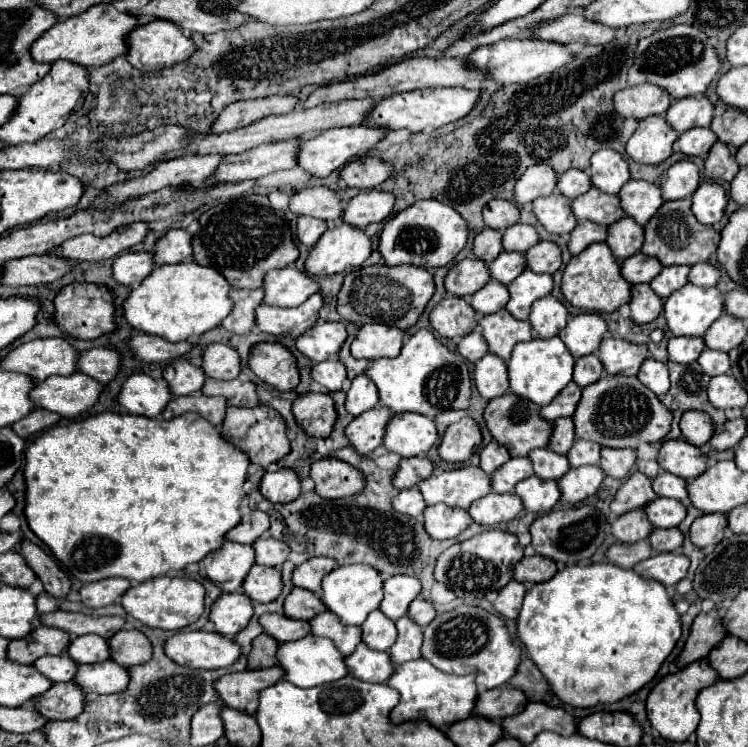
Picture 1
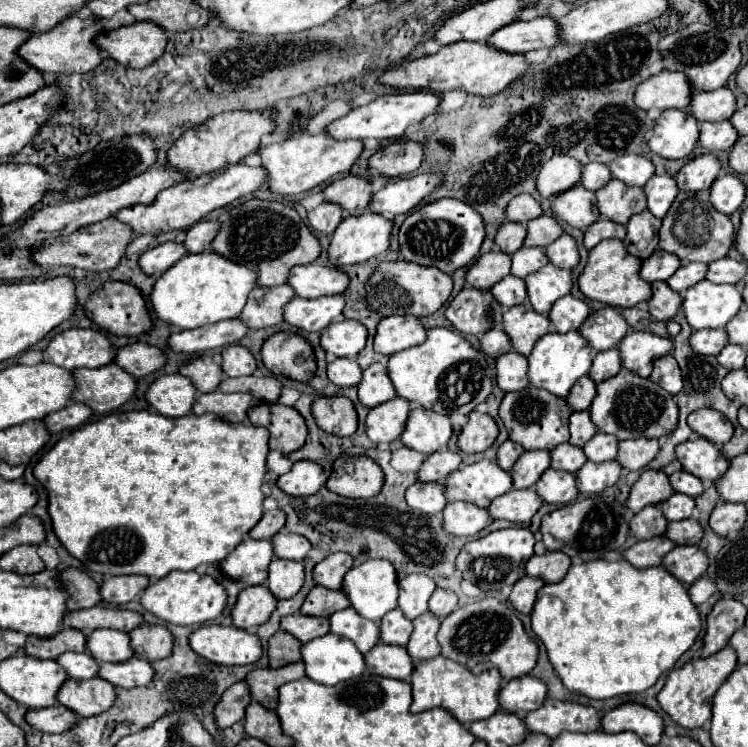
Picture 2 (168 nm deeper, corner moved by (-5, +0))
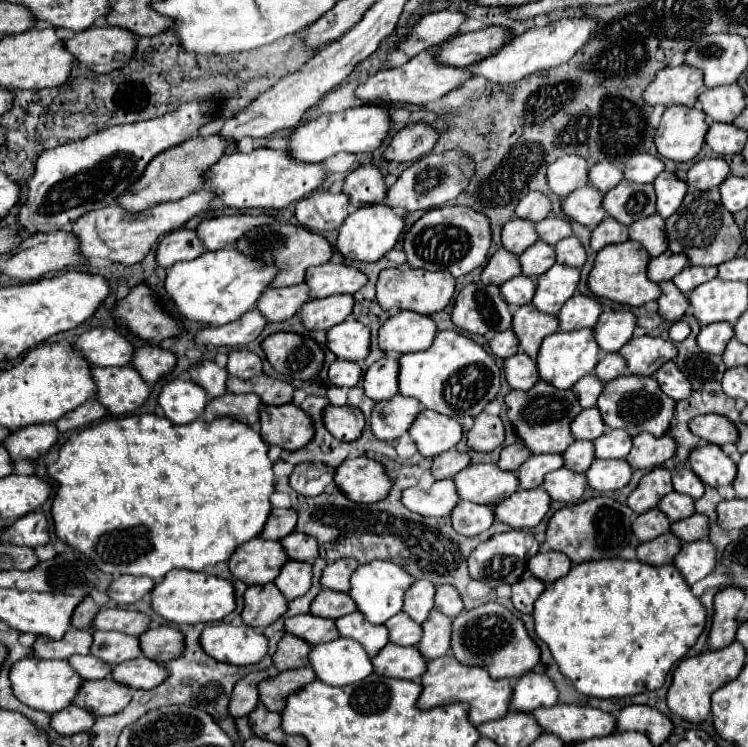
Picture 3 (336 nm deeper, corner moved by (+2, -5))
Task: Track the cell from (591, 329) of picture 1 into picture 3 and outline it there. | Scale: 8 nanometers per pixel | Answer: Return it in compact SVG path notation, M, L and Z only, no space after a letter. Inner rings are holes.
M605 311L593 327L593 337L601 351L619 351L633 335L635 317L629 311Z

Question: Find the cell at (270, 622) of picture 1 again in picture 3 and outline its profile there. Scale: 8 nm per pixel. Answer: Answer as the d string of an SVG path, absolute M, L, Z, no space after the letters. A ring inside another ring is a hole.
M295 615L289 617L285 621L285 631L295 635L295 637L303 637L305 641L309 641L309 645L319 645L319 643L327 643L339 637L335 621L333 619L321 619L315 615ZM311 635L311 637L307 637ZM325 635L325 637L321 637Z

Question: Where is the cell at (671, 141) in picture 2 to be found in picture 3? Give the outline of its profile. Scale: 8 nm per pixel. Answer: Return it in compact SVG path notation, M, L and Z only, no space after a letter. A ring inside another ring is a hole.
M683 105L667 107L653 137L657 153L677 163L691 161L703 145L707 127L703 111Z

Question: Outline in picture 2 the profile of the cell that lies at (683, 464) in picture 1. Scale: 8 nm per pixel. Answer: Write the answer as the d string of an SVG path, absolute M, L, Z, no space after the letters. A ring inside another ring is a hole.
M696 438L696 440L688 440L688 442L680 444L676 448L676 456L682 462L684 470L696 474L700 480L716 482L724 476L724 472L730 466L730 462L722 454L722 450L718 450L706 438Z

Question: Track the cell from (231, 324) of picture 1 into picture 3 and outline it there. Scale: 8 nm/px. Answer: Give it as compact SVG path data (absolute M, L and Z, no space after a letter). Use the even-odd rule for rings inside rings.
M293 285L293 287L281 287L281 289L265 289L261 301L257 301L257 307L261 311L261 315L269 321L269 323L279 323L285 321L289 317L293 317L297 313L297 309L309 301L307 295L307 285Z

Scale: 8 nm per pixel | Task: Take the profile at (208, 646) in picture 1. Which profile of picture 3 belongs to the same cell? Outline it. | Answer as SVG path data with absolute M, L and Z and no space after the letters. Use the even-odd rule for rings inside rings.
M205 625L199 643L209 657L229 665L255 665L267 653L265 635L247 625Z

